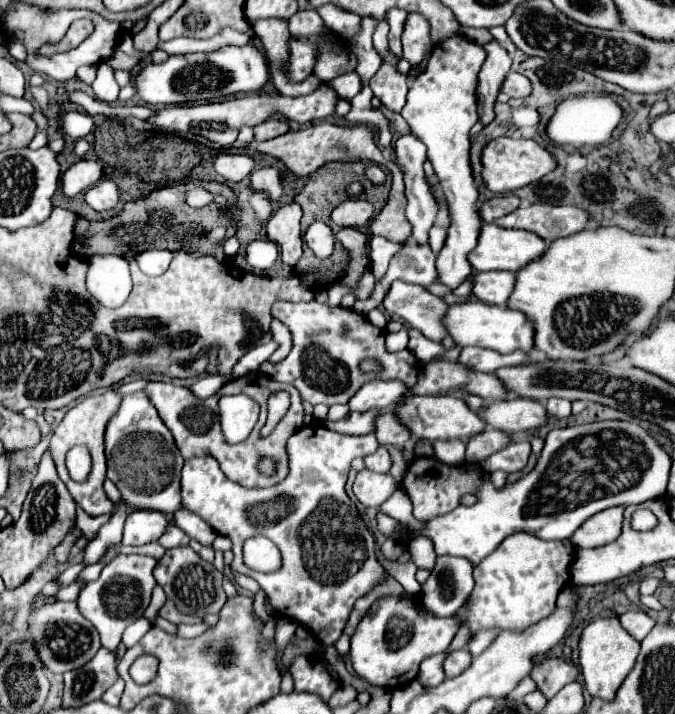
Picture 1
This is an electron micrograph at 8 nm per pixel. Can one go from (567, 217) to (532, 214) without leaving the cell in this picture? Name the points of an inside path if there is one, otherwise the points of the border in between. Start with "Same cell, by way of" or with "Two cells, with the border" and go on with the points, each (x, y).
Same cell, by way of (550, 215)

